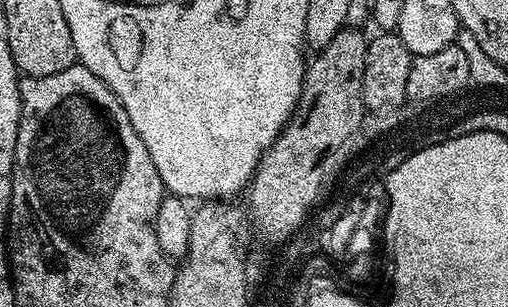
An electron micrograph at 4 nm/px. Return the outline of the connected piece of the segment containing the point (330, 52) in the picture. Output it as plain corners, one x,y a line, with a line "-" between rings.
349,26
342,29
336,34
336,38
332,38
332,42
328,42
328,46
322,49
313,57
314,61
307,63
304,68
304,83
302,85
302,93
298,99
298,105
294,108
294,114
290,117
288,123
282,128
282,133
272,142
270,149
263,154
258,163
258,169
254,171
254,178
248,185
248,193
250,192
250,216
248,212
248,220
254,223
254,232
262,240
267,240
270,246
276,246
287,232
293,231
297,227
299,220
302,220
303,213
310,207
311,201
314,200
316,193
314,192
314,171
317,168
322,168
324,162
322,159
326,155
328,157
338,151
341,142
350,136
351,129
354,129
355,124
358,124
359,112
361,112
361,104
359,104
359,81
364,80
364,58
366,57
366,46
368,43
367,37
362,37
363,33
359,29
351,28

